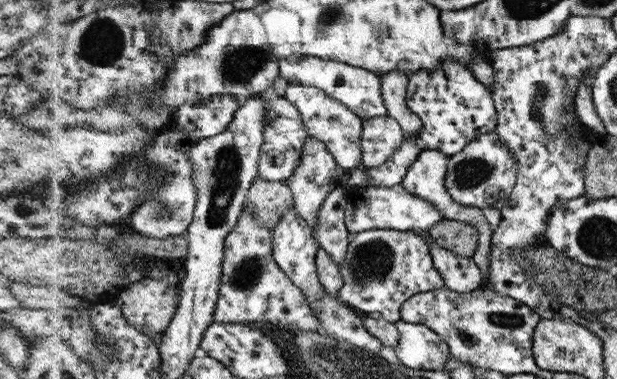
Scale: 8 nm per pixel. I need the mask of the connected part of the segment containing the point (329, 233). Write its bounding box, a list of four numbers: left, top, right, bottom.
[315,186,352,267]

